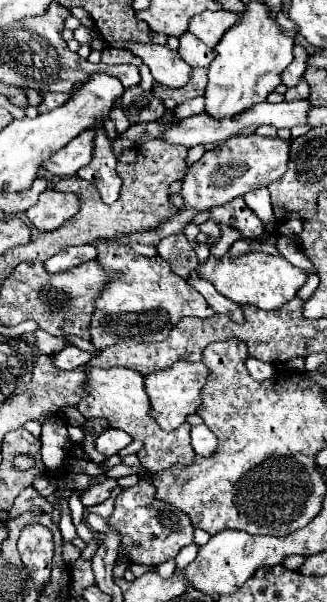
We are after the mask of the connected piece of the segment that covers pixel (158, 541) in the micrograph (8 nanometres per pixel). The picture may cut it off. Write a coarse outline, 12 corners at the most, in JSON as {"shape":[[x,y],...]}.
{"shape":[[140,480],[106,520],[132,562],[158,566],[194,544],[190,518]]}

